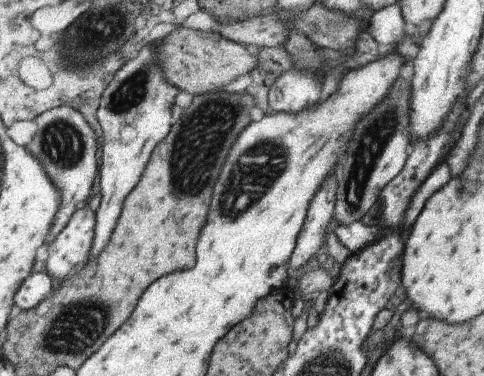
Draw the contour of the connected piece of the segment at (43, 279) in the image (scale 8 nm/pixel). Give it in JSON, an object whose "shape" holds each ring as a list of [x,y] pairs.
{"shape":[[[36,272],[32,274],[17,296],[17,305],[22,310],[37,308],[56,290],[58,283],[46,272]]]}

